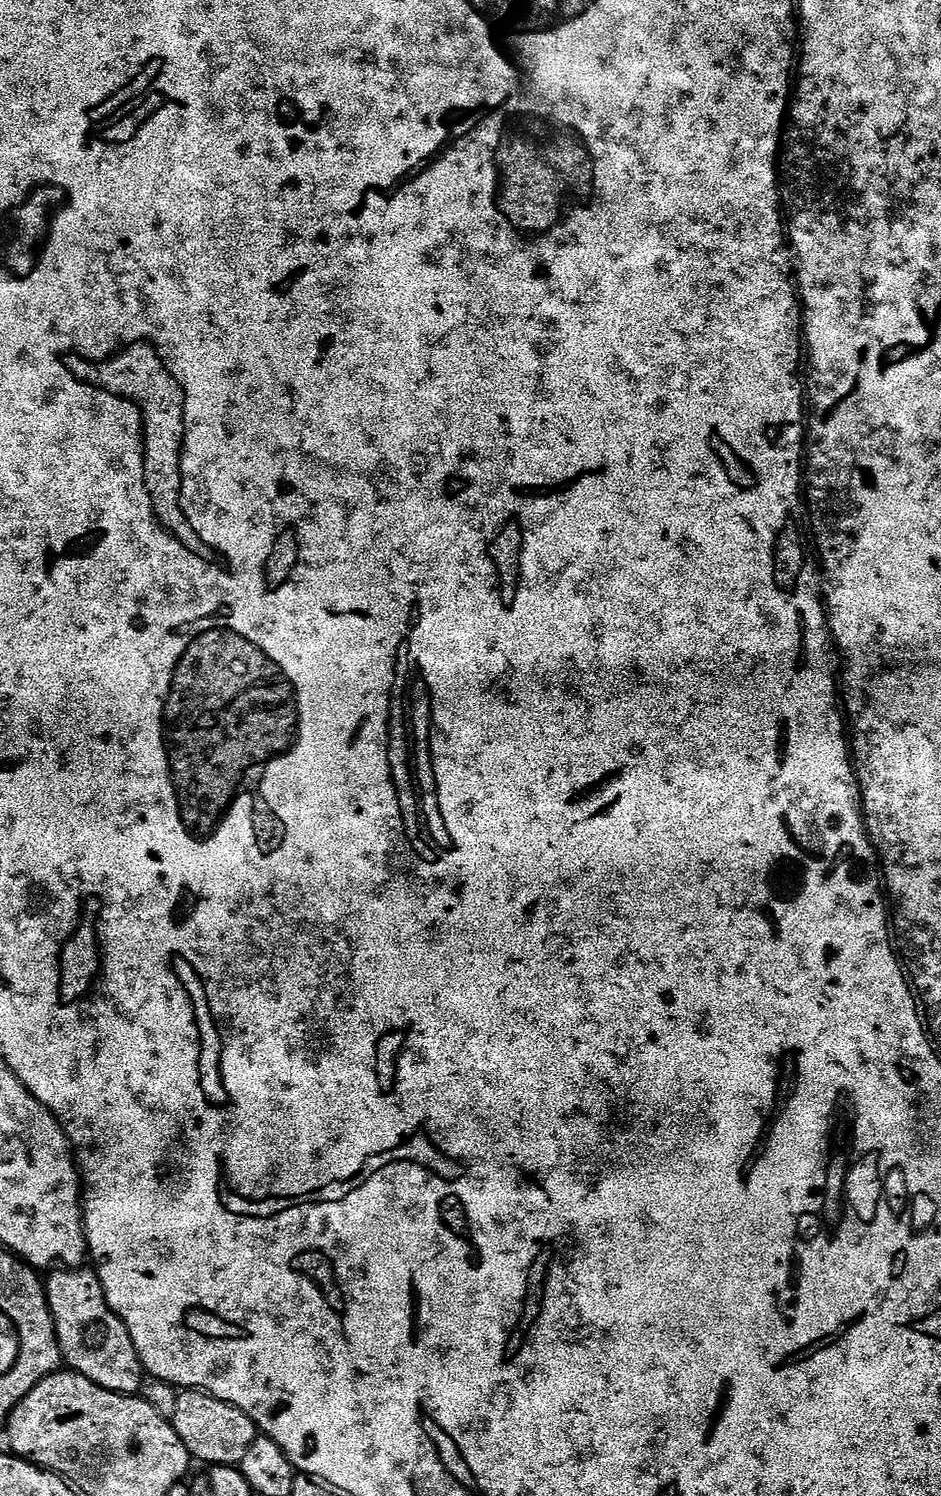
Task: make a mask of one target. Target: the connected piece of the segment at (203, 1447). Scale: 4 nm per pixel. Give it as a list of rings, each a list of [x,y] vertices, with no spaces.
[[[184,1390],[172,1404],[170,1419],[172,1429],[182,1438],[189,1457],[193,1461],[201,1460],[207,1466],[217,1464],[234,1464],[239,1466],[242,1458],[246,1458],[246,1450],[250,1450],[250,1442],[258,1434],[256,1424],[249,1416],[242,1414],[234,1406],[214,1398],[208,1392]]]

